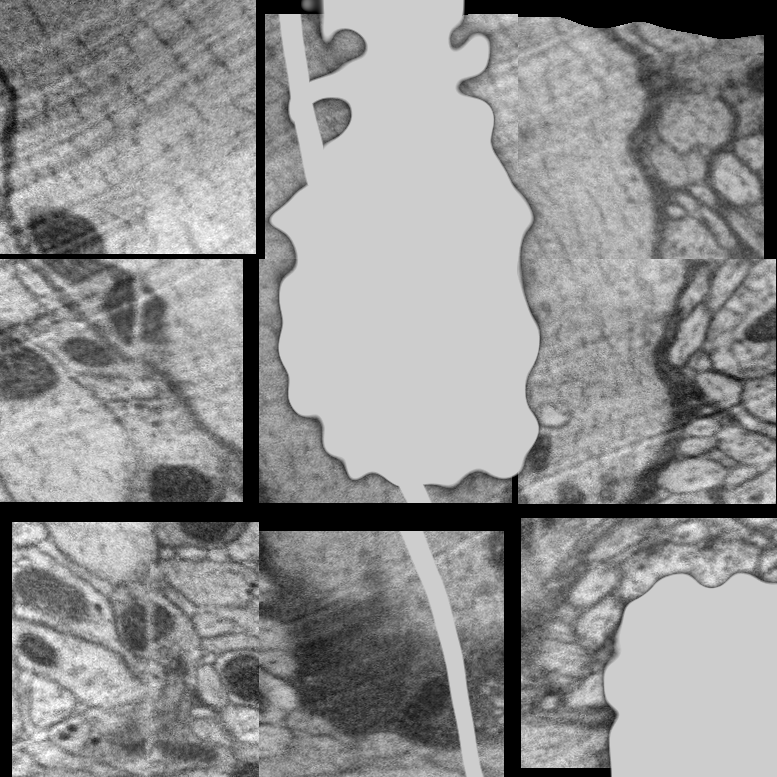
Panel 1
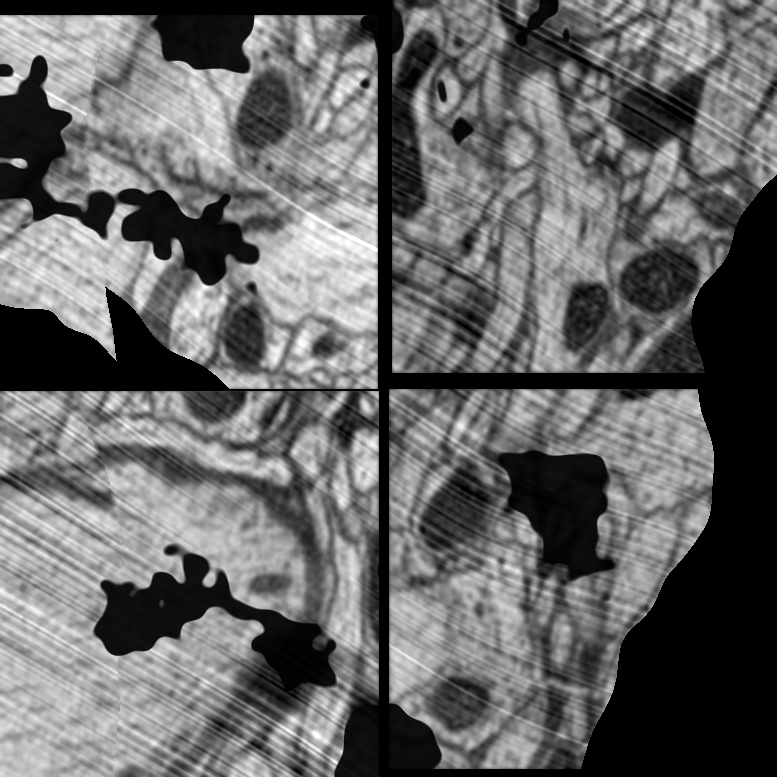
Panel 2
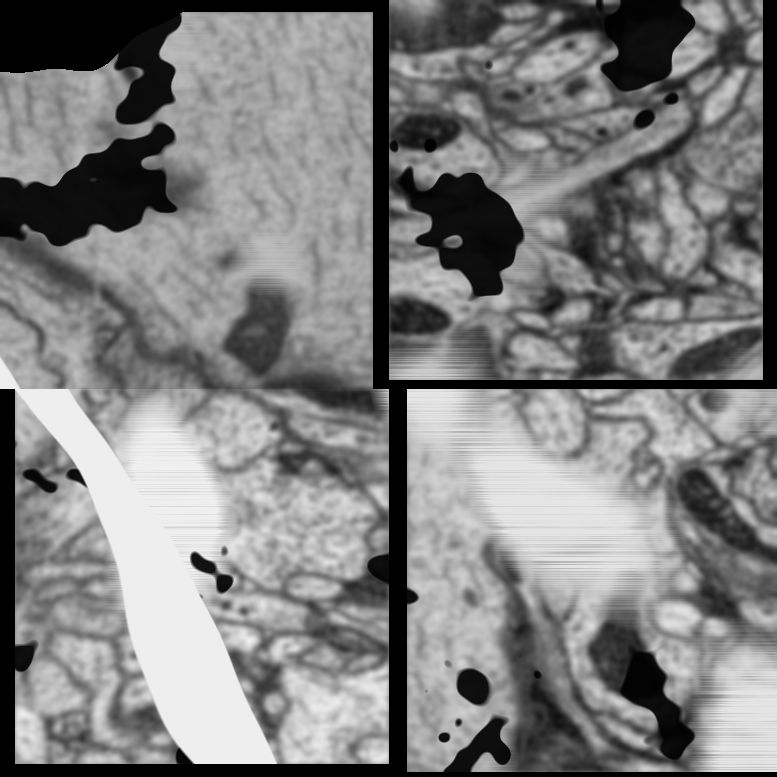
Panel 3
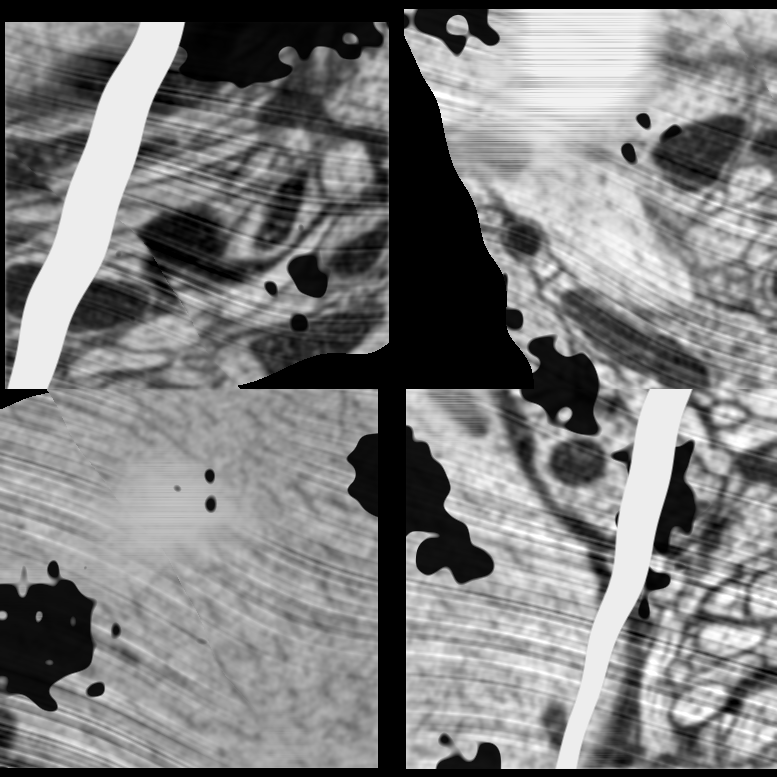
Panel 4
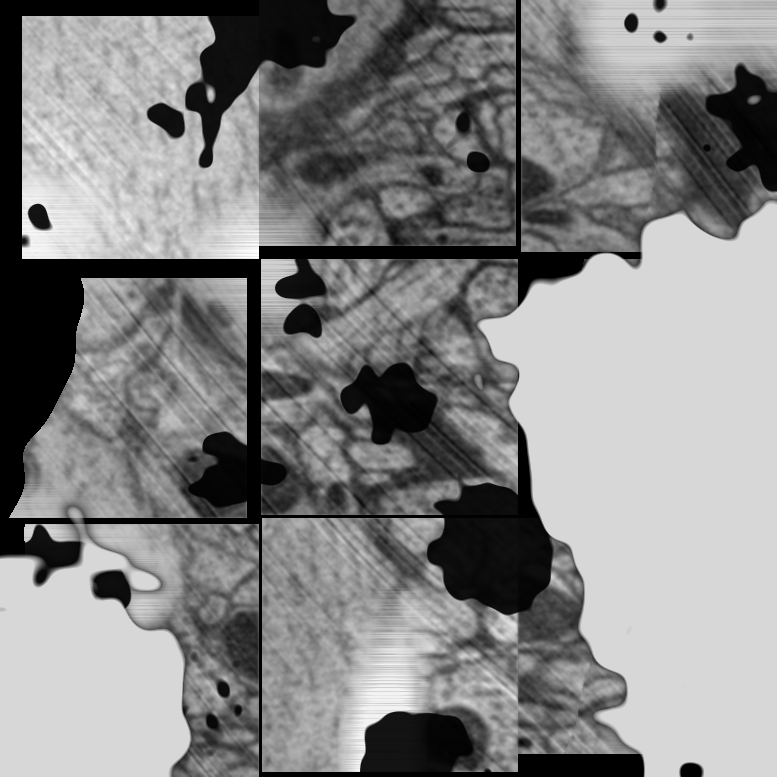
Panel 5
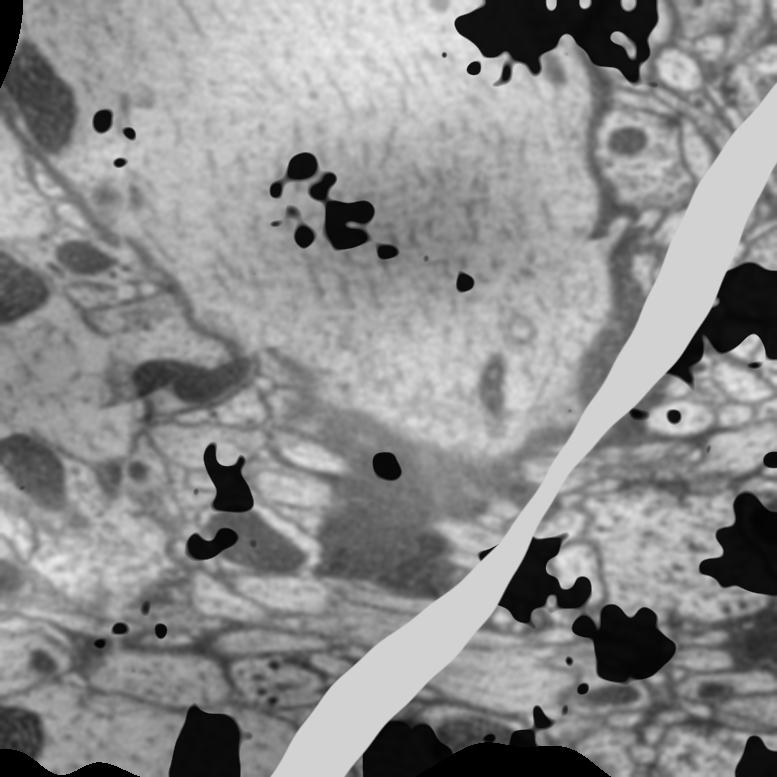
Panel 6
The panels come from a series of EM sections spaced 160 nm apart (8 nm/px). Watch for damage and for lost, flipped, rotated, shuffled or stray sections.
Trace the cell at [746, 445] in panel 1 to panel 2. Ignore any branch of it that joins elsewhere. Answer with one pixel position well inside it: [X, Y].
[372, 447]

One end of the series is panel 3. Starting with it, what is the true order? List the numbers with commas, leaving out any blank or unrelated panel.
3, 2, 5, 4, 6, 1

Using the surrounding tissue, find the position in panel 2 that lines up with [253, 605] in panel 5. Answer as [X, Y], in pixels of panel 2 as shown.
[413, 521]

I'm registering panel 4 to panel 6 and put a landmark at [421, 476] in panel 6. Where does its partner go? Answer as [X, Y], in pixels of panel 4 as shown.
[166, 156]

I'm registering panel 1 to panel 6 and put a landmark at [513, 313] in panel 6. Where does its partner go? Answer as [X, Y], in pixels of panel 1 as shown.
[554, 397]

